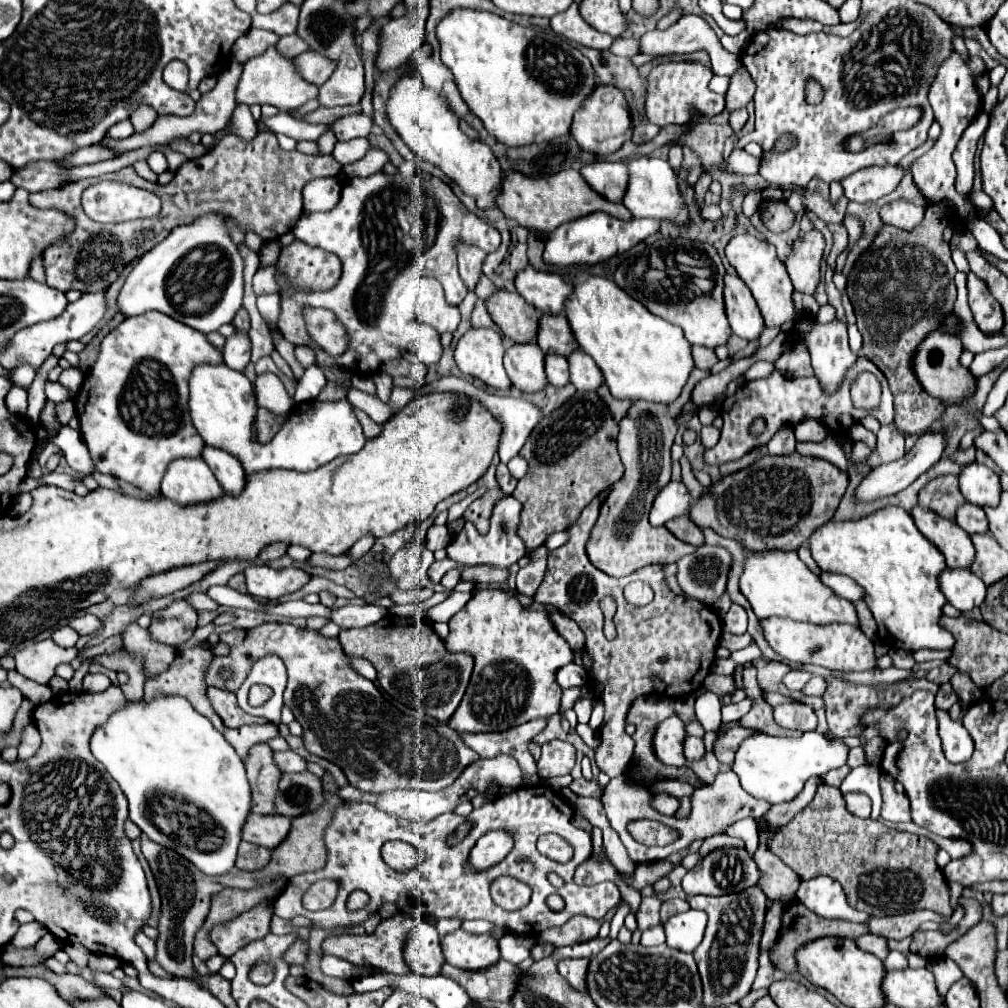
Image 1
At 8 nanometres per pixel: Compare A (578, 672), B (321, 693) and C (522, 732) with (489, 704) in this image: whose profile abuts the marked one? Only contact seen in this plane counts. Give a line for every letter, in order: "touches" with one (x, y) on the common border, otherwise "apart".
A: touches (556, 674)
B: touches (451, 728)
C: touches (491, 731)

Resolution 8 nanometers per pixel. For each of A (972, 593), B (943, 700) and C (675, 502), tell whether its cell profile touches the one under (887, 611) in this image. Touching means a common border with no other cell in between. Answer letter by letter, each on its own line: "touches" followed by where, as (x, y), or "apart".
A: touches (940, 586)
B: apart
C: apart

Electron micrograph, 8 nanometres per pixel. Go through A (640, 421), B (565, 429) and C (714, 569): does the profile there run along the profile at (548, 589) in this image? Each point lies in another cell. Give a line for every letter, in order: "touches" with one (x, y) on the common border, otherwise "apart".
A: touches (601, 569)
B: touches (581, 511)
C: touches (698, 600)

